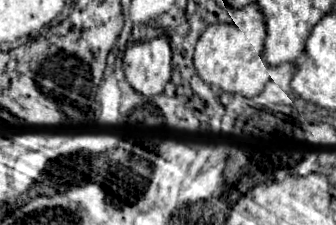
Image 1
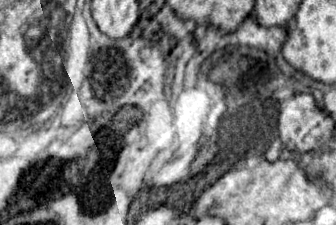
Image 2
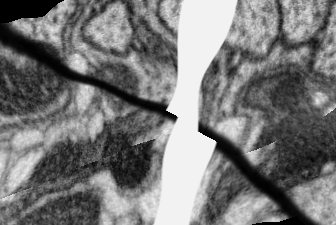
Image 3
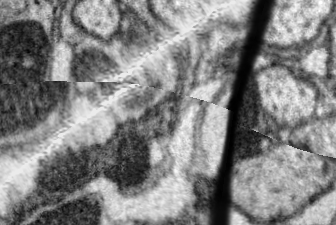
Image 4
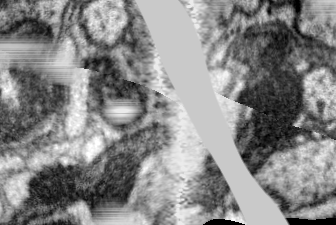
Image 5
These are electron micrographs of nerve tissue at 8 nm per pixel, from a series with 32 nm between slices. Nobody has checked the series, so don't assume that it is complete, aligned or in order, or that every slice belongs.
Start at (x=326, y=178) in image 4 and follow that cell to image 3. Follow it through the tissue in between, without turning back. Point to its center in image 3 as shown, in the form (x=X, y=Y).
(x=323, y=210)

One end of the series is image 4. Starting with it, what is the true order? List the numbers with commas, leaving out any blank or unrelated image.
4, 3, 5, 2, 1

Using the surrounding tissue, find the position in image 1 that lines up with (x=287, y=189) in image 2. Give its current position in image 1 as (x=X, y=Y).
(x=312, y=200)

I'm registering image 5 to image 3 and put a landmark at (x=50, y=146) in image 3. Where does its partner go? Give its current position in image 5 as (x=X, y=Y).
(x=35, y=168)

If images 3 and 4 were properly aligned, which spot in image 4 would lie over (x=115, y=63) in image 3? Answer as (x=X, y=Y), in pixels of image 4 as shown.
(x=100, y=56)

